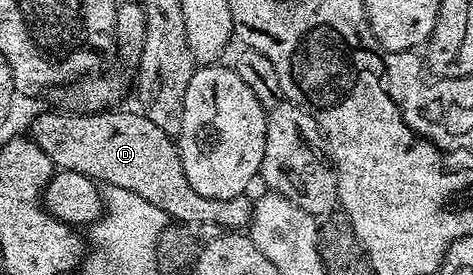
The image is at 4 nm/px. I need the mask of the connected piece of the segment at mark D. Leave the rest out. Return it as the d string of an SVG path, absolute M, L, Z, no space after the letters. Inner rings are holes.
M65 111L41 113L29 125L27 136L30 141L51 159L57 169L79 171L106 186L114 185L127 191L135 191L139 199L155 203L177 223L188 223L193 227L203 227L215 223L223 231L245 231L253 220L254 202L242 195L229 199L205 198L195 192L184 174L178 142L165 134L145 117L144 112L83 113L70 115Z

